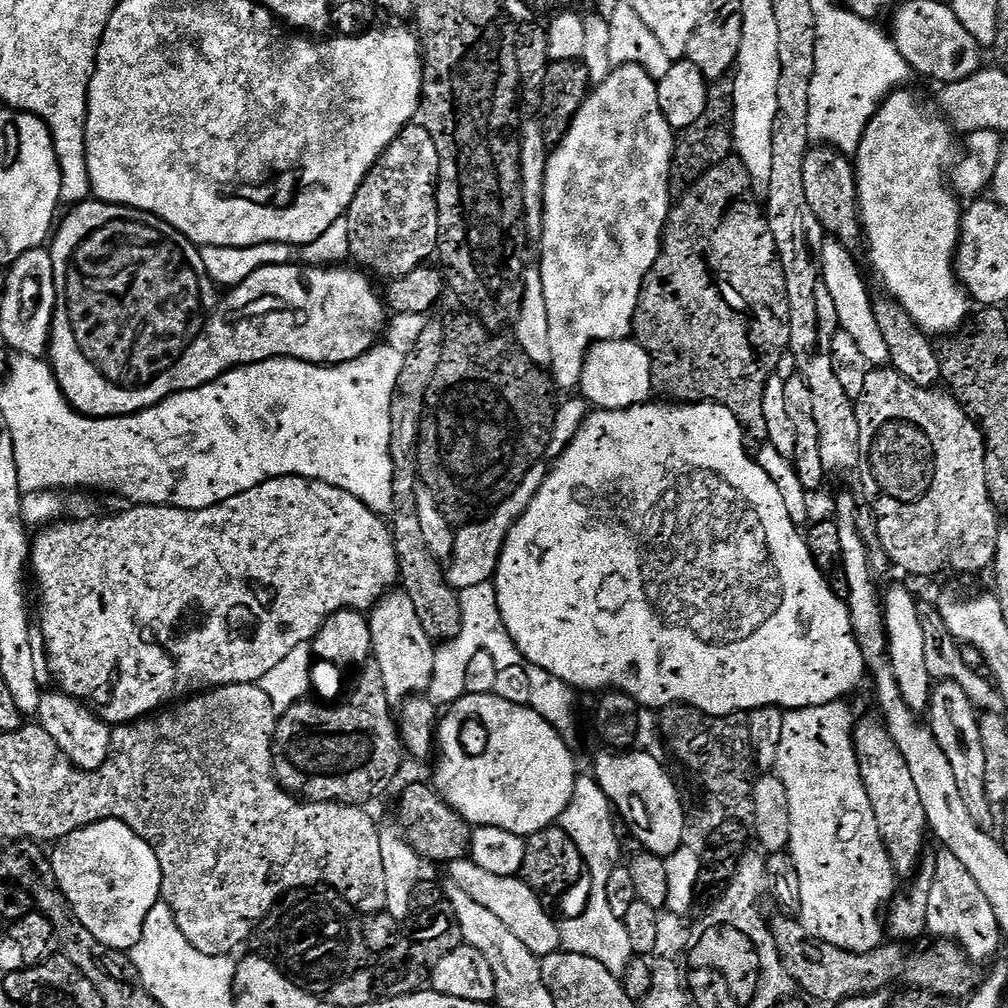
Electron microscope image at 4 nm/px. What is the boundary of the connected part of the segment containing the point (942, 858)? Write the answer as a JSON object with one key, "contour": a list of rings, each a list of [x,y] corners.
{"contour":[[[940,854],[937,858],[925,926],[929,937],[950,940],[953,944],[960,945],[960,949],[973,962],[990,959],[1000,948],[1002,933],[998,918],[994,918],[994,906],[990,906],[986,894],[978,890],[978,882],[970,878],[970,870],[966,870],[966,866],[958,862],[958,858],[947,854]]]}

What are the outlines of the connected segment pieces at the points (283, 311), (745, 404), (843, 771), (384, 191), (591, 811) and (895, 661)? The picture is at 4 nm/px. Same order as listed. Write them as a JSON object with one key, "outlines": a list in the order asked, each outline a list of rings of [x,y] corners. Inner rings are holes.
{"outlines":[[[[89,198],[84,201],[83,204],[75,205],[71,209],[72,212],[68,217],[59,221],[58,227],[55,229],[54,235],[50,240],[50,251],[52,254],[52,261],[56,263],[56,269],[54,270],[54,282],[56,283],[56,313],[52,315],[52,339],[50,341],[50,363],[52,366],[52,373],[56,376],[56,381],[60,384],[60,389],[64,392],[65,398],[68,399],[69,404],[76,409],[82,416],[90,416],[93,418],[103,418],[105,416],[129,416],[135,412],[141,412],[147,408],[153,408],[154,405],[160,404],[166,398],[170,398],[174,394],[179,392],[185,392],[186,390],[194,390],[198,386],[206,386],[210,382],[217,380],[222,374],[233,371],[238,368],[244,367],[245,364],[261,364],[264,360],[277,360],[280,356],[287,356],[293,360],[305,360],[311,364],[345,364],[351,360],[357,360],[362,354],[366,354],[371,348],[377,347],[378,341],[381,339],[382,333],[386,328],[386,316],[384,318],[384,312],[386,313],[386,304],[378,293],[372,289],[372,284],[367,280],[369,277],[365,275],[363,271],[357,270],[355,267],[346,268],[347,266],[319,266],[311,267],[305,266],[299,262],[293,262],[291,264],[274,264],[272,266],[266,266],[262,270],[258,270],[254,274],[250,274],[250,278],[246,278],[240,284],[229,287],[225,296],[220,296],[221,289],[210,278],[210,274],[206,274],[206,266],[202,262],[200,257],[200,248],[193,244],[192,241],[187,240],[185,236],[174,226],[170,226],[162,218],[158,218],[154,214],[149,212],[143,212],[137,208],[127,208],[124,204],[106,204],[103,200],[97,200],[95,198]],[[108,348],[108,369],[105,372],[99,372],[94,365],[88,361],[88,356],[92,356],[95,352],[104,352]]],[[[729,158],[720,164],[708,168],[700,175],[699,180],[691,185],[692,188],[684,197],[675,201],[670,212],[670,219],[664,230],[664,238],[660,246],[660,257],[654,262],[654,266],[644,276],[644,285],[638,298],[636,313],[632,319],[632,331],[634,338],[646,350],[646,354],[652,360],[652,387],[661,397],[672,402],[687,402],[699,404],[707,402],[720,404],[734,418],[738,418],[741,428],[749,437],[752,436],[759,442],[767,441],[766,414],[762,414],[762,398],[768,385],[768,379],[777,371],[780,359],[789,351],[790,342],[790,298],[786,290],[786,278],[782,270],[780,255],[774,242],[774,234],[770,230],[766,219],[766,212],[752,201],[754,185],[746,166],[739,158]]],[[[839,699],[822,706],[793,708],[785,711],[782,722],[782,742],[778,742],[778,758],[774,772],[780,777],[782,786],[786,786],[786,798],[790,798],[790,842],[787,851],[792,853],[794,866],[798,868],[798,882],[802,882],[798,919],[807,932],[822,942],[830,942],[834,946],[845,948],[848,952],[861,953],[879,948],[885,939],[886,932],[882,927],[882,909],[886,902],[891,901],[894,896],[894,889],[892,890],[894,873],[888,851],[880,837],[878,822],[874,818],[874,810],[870,806],[870,798],[866,794],[866,786],[862,782],[862,774],[858,770],[858,758],[854,743],[854,715],[852,716],[851,710],[844,704],[847,703],[843,699]]],[[[420,122],[407,124],[368,172],[347,210],[351,259],[356,259],[361,269],[377,272],[383,278],[395,278],[425,267],[440,246],[436,201],[439,183],[440,155],[430,130]]],[[[579,775],[575,782],[572,800],[566,810],[560,815],[559,827],[578,846],[589,877],[592,876],[592,886],[595,889],[586,900],[584,910],[570,920],[562,920],[559,930],[561,949],[572,954],[582,954],[584,957],[593,957],[610,973],[618,978],[623,977],[628,964],[633,957],[630,938],[627,937],[623,919],[616,916],[610,909],[610,902],[606,899],[604,886],[609,875],[619,867],[620,840],[612,822],[614,817],[608,796],[602,791],[593,775]]],[[[892,588],[883,595],[884,625],[888,629],[888,654],[892,659],[892,669],[898,678],[902,698],[917,714],[928,711],[928,698],[934,679],[926,670],[926,634],[923,632],[924,618],[921,605],[916,605],[908,588]]]]}

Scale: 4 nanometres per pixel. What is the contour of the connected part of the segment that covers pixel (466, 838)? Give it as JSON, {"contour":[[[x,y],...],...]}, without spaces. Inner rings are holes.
{"contour":[[[431,783],[406,785],[396,804],[396,812],[400,815],[398,827],[404,841],[419,854],[421,861],[447,866],[469,855],[473,825],[458,815]]]}

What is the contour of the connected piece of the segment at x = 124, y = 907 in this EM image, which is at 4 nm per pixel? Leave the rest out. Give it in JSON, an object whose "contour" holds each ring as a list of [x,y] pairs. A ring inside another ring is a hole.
{"contour":[[[103,820],[80,828],[51,849],[52,869],[74,914],[109,950],[127,953],[142,938],[146,914],[162,897],[162,870],[154,850],[121,820]]]}

